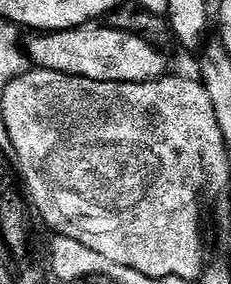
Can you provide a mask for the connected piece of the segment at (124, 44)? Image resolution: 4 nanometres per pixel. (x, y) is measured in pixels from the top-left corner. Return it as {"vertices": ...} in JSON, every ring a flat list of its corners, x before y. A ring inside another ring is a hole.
{"vertices":[[87,25,73,27,70,31,38,33,33,38,30,47,28,43,28,59,35,68,44,71,55,71,72,77,88,77,88,81,113,83,152,83,167,74,166,59,157,46,139,36,133,36,132,33,120,32,107,25]]}

